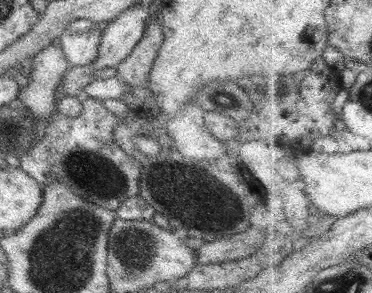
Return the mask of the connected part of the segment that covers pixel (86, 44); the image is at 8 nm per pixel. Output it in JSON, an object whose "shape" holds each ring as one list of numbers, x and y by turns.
{"shape":[[75,19,65,25,58,38,67,66,84,67,95,61,103,27,87,19]]}

